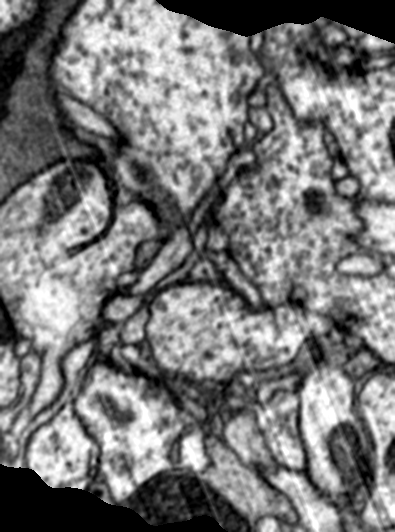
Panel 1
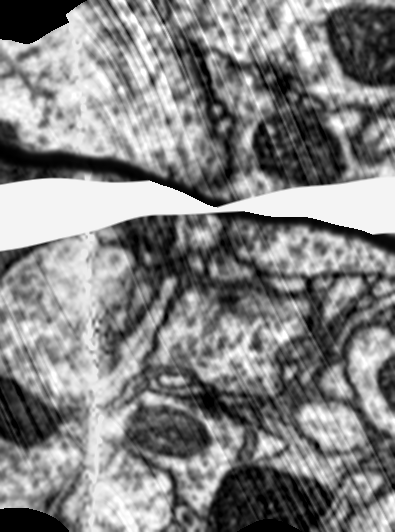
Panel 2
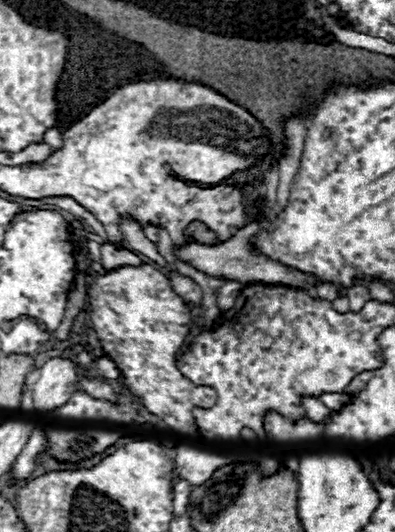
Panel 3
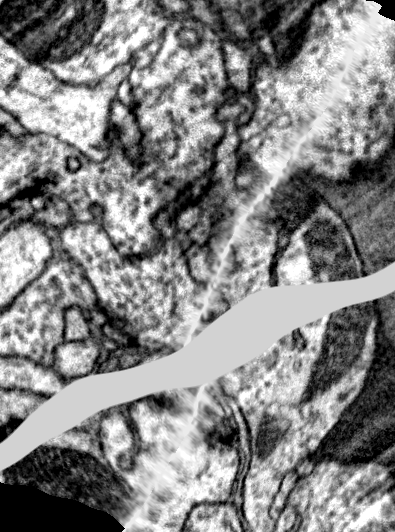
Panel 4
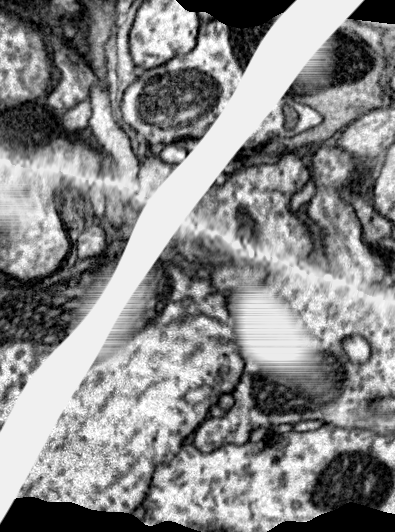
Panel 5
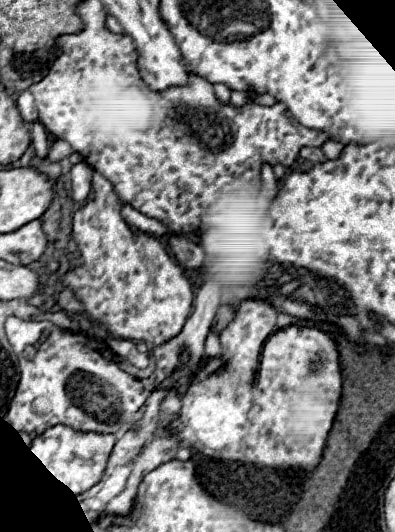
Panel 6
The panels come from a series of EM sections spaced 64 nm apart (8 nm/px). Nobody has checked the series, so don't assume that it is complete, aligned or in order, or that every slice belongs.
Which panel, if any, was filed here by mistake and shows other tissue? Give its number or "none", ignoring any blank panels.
none

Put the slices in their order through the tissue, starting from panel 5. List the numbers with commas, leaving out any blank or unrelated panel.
5, 2, 6, 1, 3, 4

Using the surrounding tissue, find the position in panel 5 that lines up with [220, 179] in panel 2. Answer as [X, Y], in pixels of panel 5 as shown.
[224, 354]

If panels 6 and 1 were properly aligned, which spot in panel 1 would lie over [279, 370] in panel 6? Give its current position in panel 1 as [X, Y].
[71, 225]

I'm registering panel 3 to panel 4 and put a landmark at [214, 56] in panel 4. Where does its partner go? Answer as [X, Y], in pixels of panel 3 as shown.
[384, 318]

